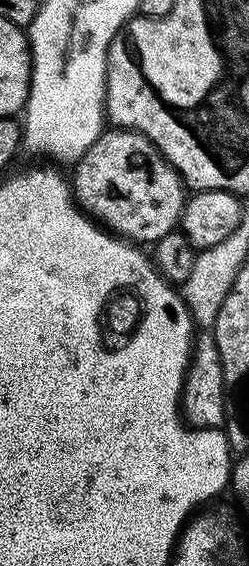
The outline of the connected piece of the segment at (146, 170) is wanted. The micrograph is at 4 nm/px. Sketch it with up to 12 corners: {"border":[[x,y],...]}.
{"border":[[108,128],[69,180],[115,236],[176,232],[189,193],[145,135]]}

